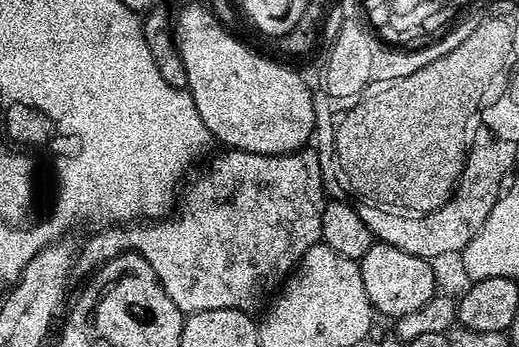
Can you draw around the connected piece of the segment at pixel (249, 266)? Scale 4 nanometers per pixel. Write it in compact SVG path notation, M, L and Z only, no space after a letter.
M308 146L284 156L254 154L237 148L220 150L209 162L208 168L194 176L191 177L192 185L183 189L171 214L147 222L113 224L93 231L96 233L76 253L73 277L91 277L107 260L131 250L154 266L154 274L158 274L166 294L170 294L170 302L174 302L180 312L191 314L233 308L252 314L259 304L267 305L306 250L321 243L326 189L318 154Z

